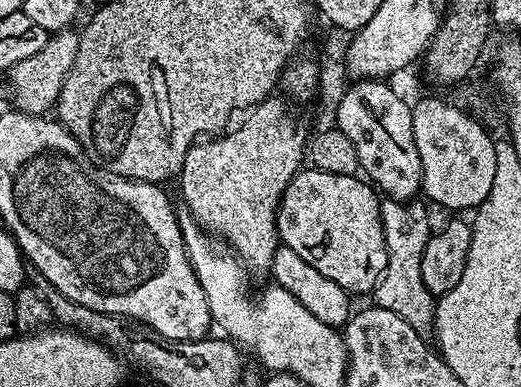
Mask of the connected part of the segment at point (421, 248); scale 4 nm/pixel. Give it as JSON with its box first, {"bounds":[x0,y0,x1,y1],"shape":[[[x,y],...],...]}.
{"bounds":[373,199,436,338],"shape":[[[384,199],[379,206],[385,246],[387,247],[387,265],[383,271],[383,279],[373,289],[374,303],[385,310],[393,310],[397,318],[405,318],[413,330],[427,338],[432,335],[435,326],[436,297],[425,290],[425,282],[421,282],[421,254],[425,254],[425,246],[433,231],[433,223],[427,217],[426,203],[408,202],[405,200]]]}

